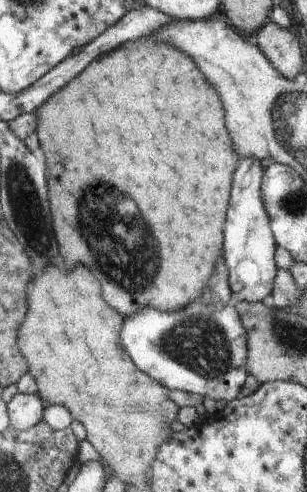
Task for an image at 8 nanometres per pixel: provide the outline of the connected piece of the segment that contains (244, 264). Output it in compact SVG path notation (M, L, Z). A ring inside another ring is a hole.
M239 159L239 170L235 170L235 198L231 198L231 210L227 210L226 214L227 250L222 250L232 301L268 301L277 279L275 251L278 244L270 227L269 212L262 199L264 176L265 167L260 160Z

